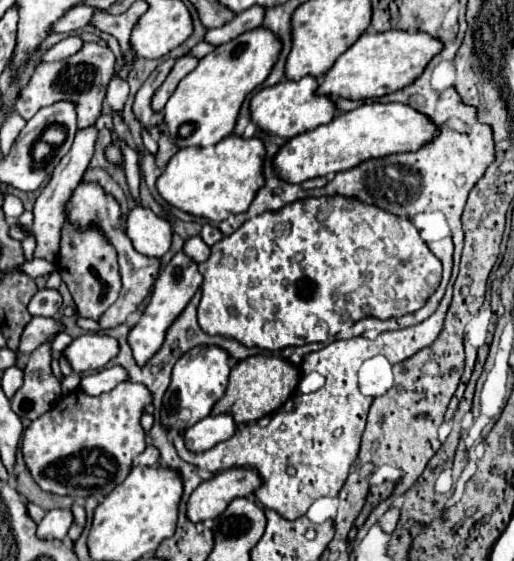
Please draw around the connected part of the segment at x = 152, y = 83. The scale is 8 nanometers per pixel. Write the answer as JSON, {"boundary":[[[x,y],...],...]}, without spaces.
{"boundary":[[[165,59],[157,65],[157,69],[147,77],[147,81],[141,85],[141,89],[137,91],[135,95],[135,103],[133,103],[133,115],[135,119],[143,125],[143,129],[151,129],[151,127],[157,127],[157,125],[163,125],[163,113],[161,111],[155,111],[151,107],[151,99],[155,95],[155,91],[163,85],[165,77],[169,75],[169,71],[173,69],[175,65],[175,59]]]}

